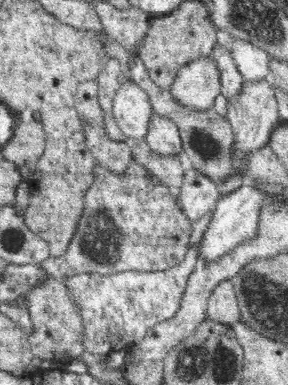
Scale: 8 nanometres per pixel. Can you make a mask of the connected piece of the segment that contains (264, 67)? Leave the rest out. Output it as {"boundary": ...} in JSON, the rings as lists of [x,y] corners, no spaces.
{"boundary":[[[231,39],[228,44],[234,64],[246,81],[270,79],[271,56],[262,48],[240,39]]]}

